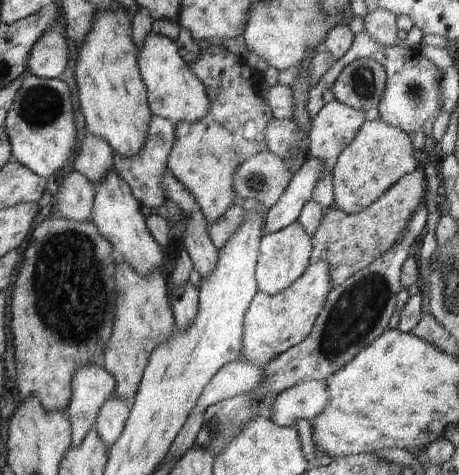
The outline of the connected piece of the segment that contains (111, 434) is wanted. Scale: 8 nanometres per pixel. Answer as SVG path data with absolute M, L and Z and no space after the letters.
M116 394L110 395L100 407L93 429L107 444L107 448L122 434L129 415L129 403Z

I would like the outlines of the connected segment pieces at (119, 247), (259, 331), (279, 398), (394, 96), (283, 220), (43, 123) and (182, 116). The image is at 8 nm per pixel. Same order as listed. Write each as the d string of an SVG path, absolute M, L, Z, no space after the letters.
M110 169L94 185L94 204L92 222L100 234L113 246L116 255L122 257L137 273L150 274L154 269L162 269L163 251L152 238L146 226L146 219L141 213L140 204L129 189L124 179L120 178L116 169Z
M317 262L308 265L288 288L276 294L258 291L243 316L243 337L241 351L234 361L246 361L261 369L279 354L300 344L310 334L316 317L332 288L329 281L328 263Z
M324 381L298 383L276 395L269 419L279 427L294 429L296 422L314 418L328 404Z
M404 44L403 46L384 46L374 50L372 56L384 68L387 76L384 94L378 103L377 110L381 119L390 126L404 132L418 132L430 118L436 118L442 111L440 106L440 80L437 80L440 70L420 50Z
M308 157L308 160L293 174L289 185L279 201L267 211L264 235L278 232L298 220L302 207L313 198L315 182L322 169L332 170L333 162L323 162Z
M32 74L24 75L21 78L20 88L16 91L3 126L4 132L9 138L13 160L29 168L38 176L47 179L56 170L61 169L70 156L75 156L76 127L72 99L70 88L62 79L45 79Z
M150 31L137 51L139 71L147 88L147 103L152 115L174 123L196 122L208 114L210 106L204 85L192 74L188 63L180 56L177 44L164 35Z

